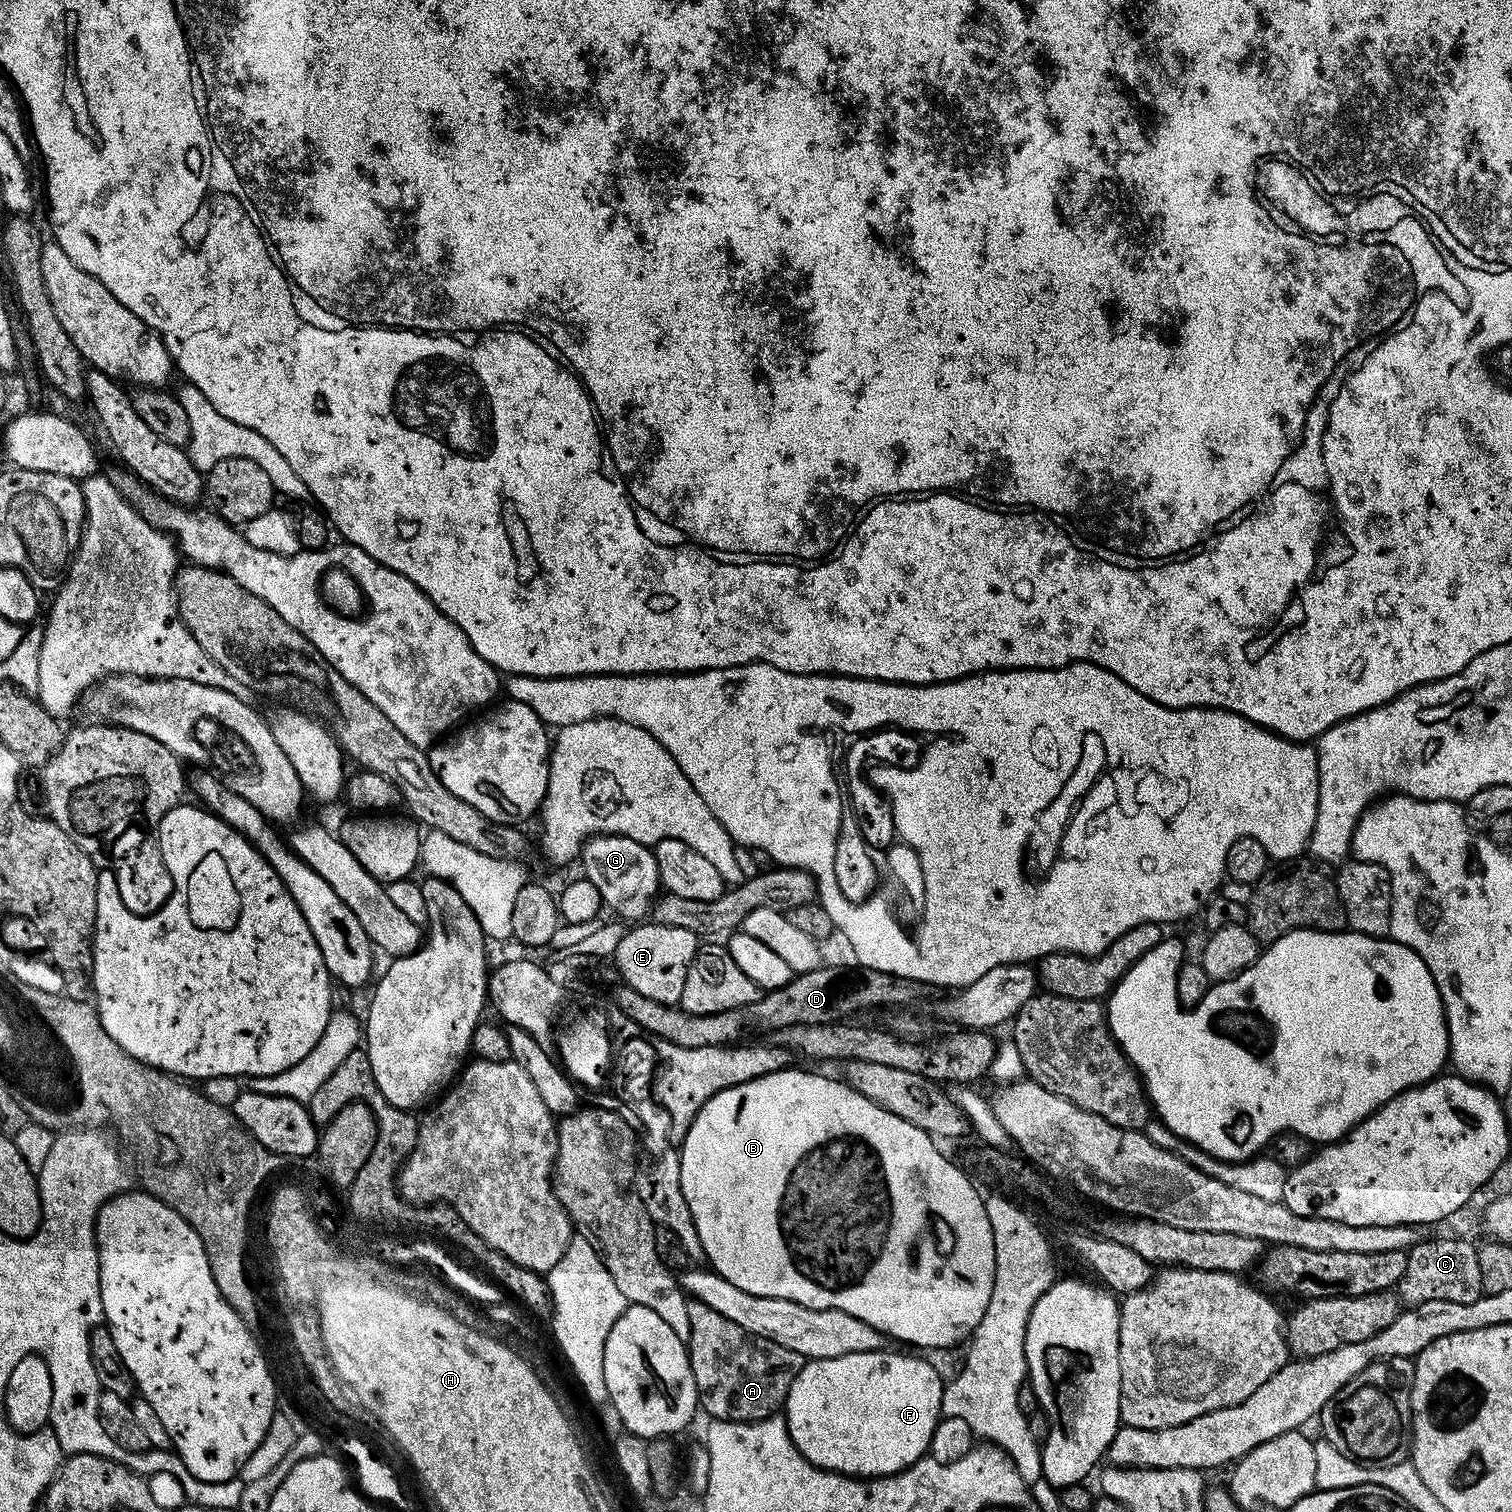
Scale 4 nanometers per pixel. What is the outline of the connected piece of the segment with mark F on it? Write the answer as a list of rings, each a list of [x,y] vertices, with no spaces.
[[[892,1351],[842,1354],[842,1358],[808,1360],[804,1365],[804,1369],[798,1374],[798,1378],[794,1378],[788,1396],[782,1405],[782,1415],[784,1421],[788,1424],[788,1433],[794,1442],[794,1446],[798,1446],[800,1453],[814,1466],[825,1468],[827,1472],[840,1472],[844,1476],[875,1478],[878,1476],[893,1476],[896,1472],[901,1472],[903,1468],[910,1467],[914,1462],[925,1459],[930,1446],[930,1438],[934,1434],[934,1426],[942,1418],[940,1407],[942,1406],[945,1381],[940,1380],[939,1370],[930,1361],[923,1360],[920,1356],[907,1356],[904,1352]]]

